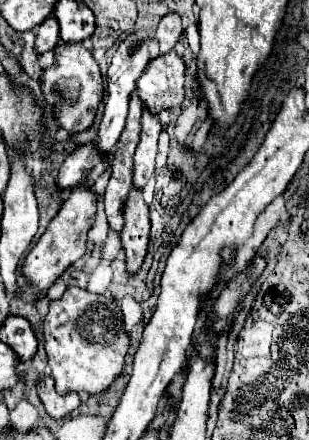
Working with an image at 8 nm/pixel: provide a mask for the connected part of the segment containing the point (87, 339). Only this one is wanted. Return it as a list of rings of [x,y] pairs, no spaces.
[[[67,287],[61,299],[51,301],[49,313],[43,323],[43,337],[55,383],[51,377],[43,377],[39,379],[37,389],[41,403],[45,405],[45,411],[51,419],[63,419],[71,415],[81,403],[77,393],[99,395],[107,391],[123,373],[127,351],[131,347],[129,333],[123,325],[123,313],[117,301],[109,295],[89,293],[81,287]]]

